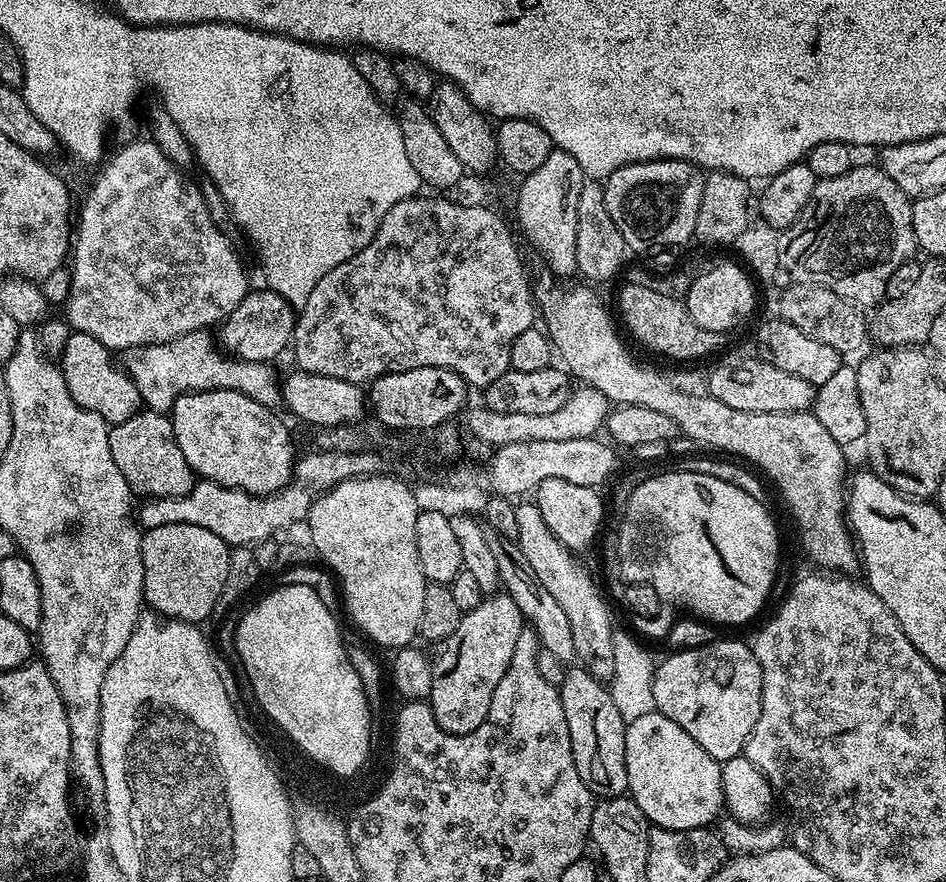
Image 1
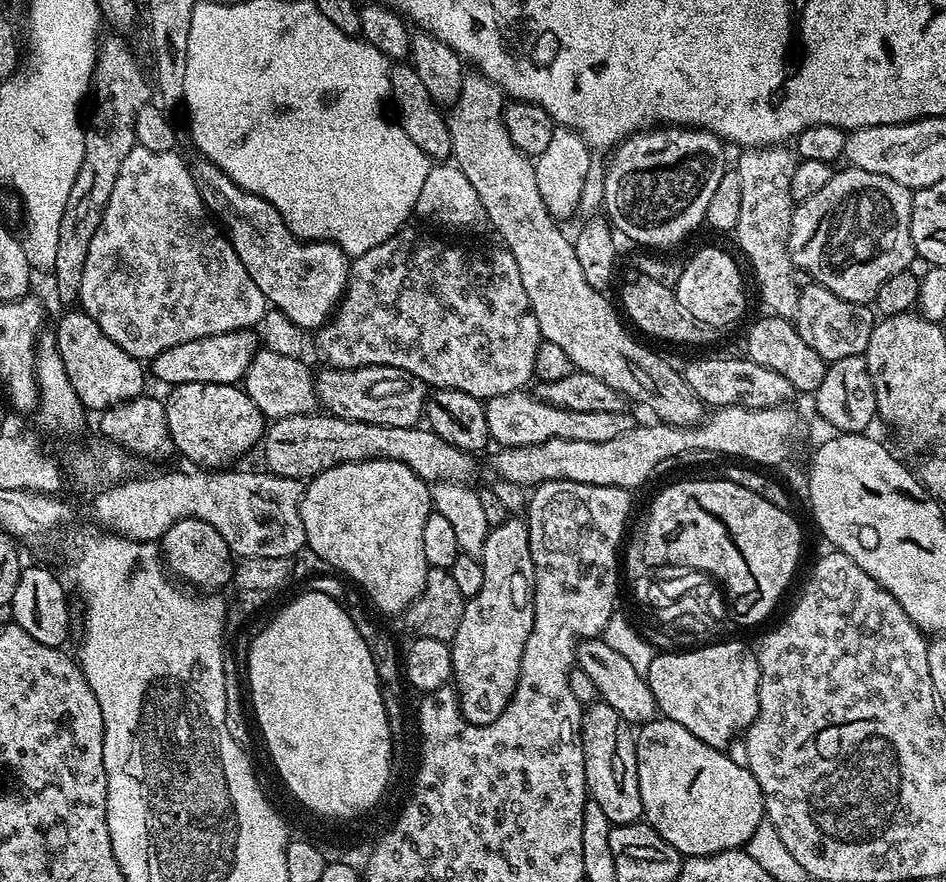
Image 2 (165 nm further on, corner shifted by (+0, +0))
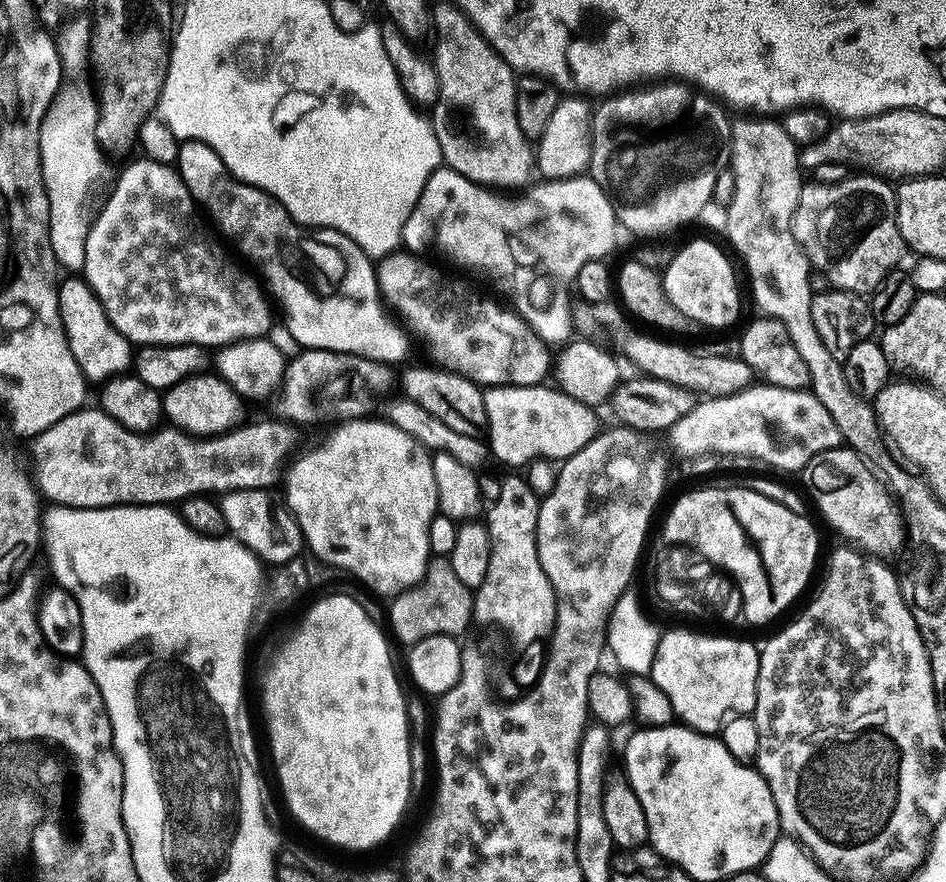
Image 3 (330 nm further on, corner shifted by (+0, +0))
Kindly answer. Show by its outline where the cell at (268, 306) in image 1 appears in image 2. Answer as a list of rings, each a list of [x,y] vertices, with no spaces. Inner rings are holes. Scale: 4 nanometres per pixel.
[[[240,328],[236,332],[210,334],[206,338],[194,338],[194,342],[182,342],[162,354],[152,357],[150,372],[167,386],[177,384],[234,384],[239,385],[248,373],[250,362],[258,351],[258,336],[255,331]]]

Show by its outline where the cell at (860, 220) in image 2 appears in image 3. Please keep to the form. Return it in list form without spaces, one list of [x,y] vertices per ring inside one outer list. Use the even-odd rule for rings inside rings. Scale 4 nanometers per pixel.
[[[852,174],[837,184],[805,183],[792,219],[792,233],[815,271],[826,274],[829,285],[842,292],[871,294],[894,271],[906,253],[896,213],[896,188],[876,174]]]

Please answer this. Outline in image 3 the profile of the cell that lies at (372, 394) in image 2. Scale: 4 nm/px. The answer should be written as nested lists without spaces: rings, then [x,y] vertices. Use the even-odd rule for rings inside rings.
[[[305,348],[297,356],[287,361],[284,370],[284,383],[279,389],[280,412],[285,421],[293,425],[324,424],[327,420],[347,422],[362,420],[373,415],[376,407],[383,405],[394,392],[394,372],[387,364],[371,360],[365,356],[356,356],[353,352],[331,352],[317,348]]]

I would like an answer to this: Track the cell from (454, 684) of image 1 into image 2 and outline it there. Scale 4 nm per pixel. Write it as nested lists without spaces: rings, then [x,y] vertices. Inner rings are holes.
[[[507,518],[501,524],[493,527],[486,538],[486,546],[482,553],[484,566],[484,577],[482,578],[482,590],[478,594],[467,597],[464,609],[462,610],[462,622],[458,622],[458,634],[450,641],[452,650],[452,680],[456,689],[456,698],[460,705],[460,712],[464,715],[469,724],[489,724],[494,722],[506,710],[510,698],[516,689],[516,683],[520,677],[520,663],[522,662],[522,650],[526,650],[526,638],[530,638],[530,630],[534,626],[534,602],[536,601],[536,563],[532,560],[532,551],[528,541],[528,525],[523,519]]]

